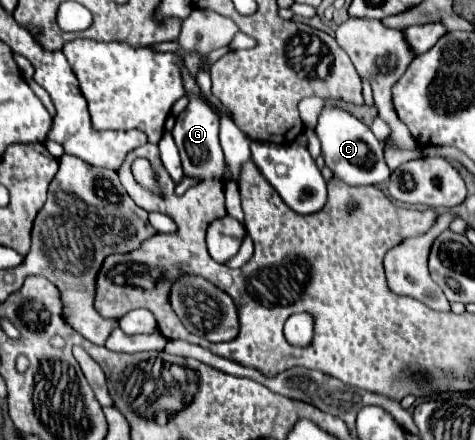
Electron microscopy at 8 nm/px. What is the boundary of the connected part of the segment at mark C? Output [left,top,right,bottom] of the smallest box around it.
[315,106,391,186]

